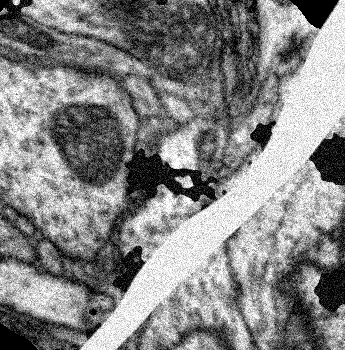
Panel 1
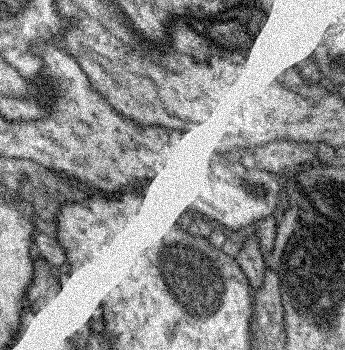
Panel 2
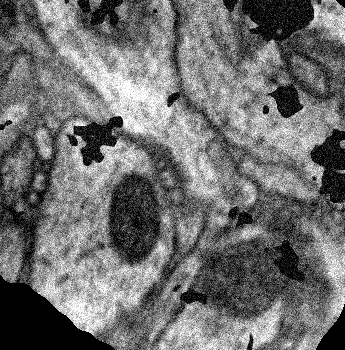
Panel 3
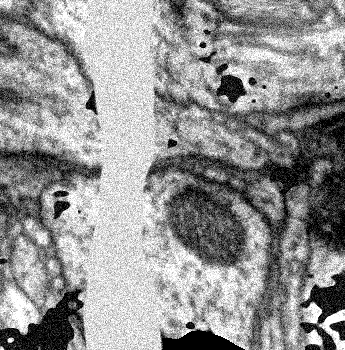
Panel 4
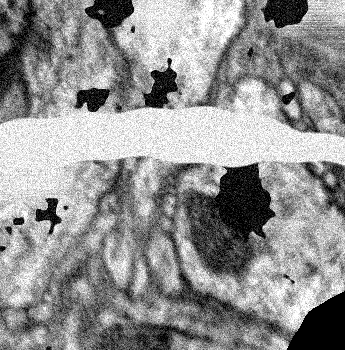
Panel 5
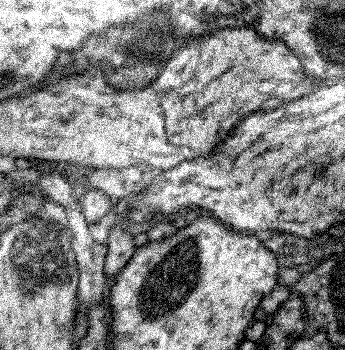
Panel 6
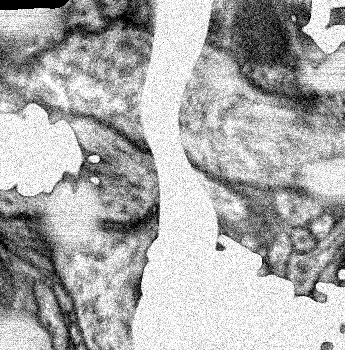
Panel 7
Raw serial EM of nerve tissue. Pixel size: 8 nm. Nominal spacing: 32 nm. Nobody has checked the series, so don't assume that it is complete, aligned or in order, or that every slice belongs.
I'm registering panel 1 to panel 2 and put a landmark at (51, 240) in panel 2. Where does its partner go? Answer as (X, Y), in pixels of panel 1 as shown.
(58, 259)

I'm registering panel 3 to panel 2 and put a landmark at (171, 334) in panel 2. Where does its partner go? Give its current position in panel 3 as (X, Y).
(87, 250)

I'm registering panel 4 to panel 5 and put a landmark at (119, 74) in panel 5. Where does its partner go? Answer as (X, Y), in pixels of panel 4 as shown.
(159, 81)

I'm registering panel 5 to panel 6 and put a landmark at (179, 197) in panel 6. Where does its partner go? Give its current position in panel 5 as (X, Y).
(149, 175)

